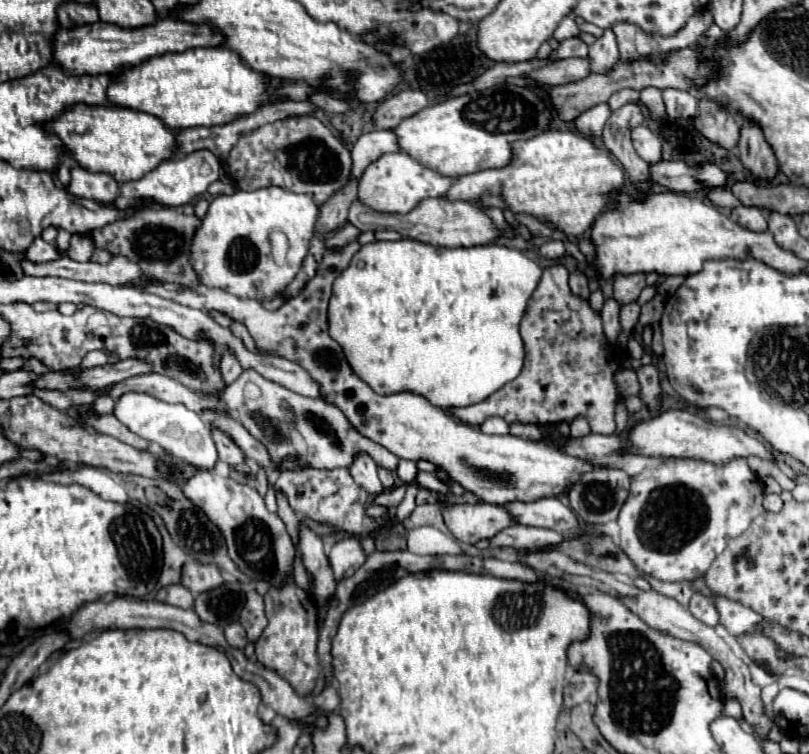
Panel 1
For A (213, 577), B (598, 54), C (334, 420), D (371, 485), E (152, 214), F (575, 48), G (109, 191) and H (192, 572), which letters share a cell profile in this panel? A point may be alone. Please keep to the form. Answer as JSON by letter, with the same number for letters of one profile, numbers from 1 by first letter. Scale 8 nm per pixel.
{"A":1,"B":2,"C":3,"D":4,"E":5,"F":6,"G":7,"H":1}

